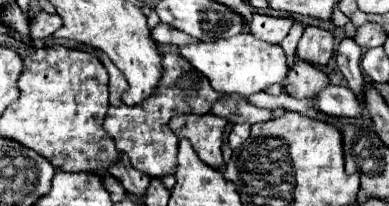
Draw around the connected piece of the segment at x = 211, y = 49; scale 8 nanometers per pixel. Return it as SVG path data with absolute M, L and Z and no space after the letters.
M242 32L232 38L218 38L212 42L196 42L182 46L180 56L186 58L200 74L204 74L210 80L210 86L220 94L256 94L264 90L270 84L282 82L288 74L286 56L284 50L276 44L268 44L264 40L258 40L250 32Z

